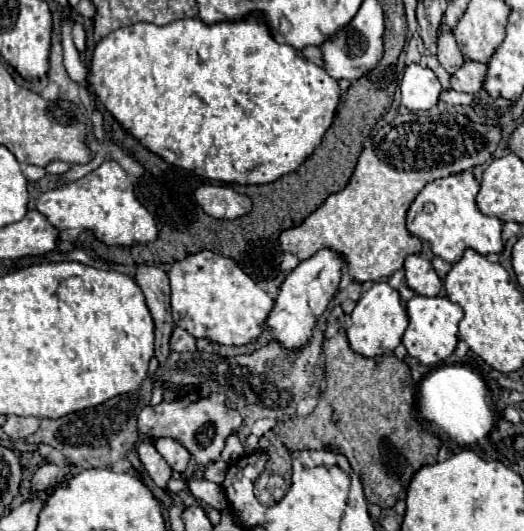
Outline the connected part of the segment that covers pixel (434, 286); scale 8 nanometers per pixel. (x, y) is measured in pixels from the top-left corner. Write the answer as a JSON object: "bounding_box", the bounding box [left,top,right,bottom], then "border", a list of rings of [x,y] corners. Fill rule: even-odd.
{"bounding_box":[404,255,442,297],"border":[[[408,255],[404,261],[404,273],[408,277],[408,287],[414,293],[426,295],[426,297],[438,295],[442,287],[442,279],[436,275],[430,261],[424,259],[422,255]],[[406,267],[408,267],[408,273],[406,273]]]}

